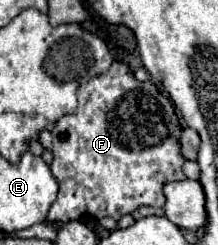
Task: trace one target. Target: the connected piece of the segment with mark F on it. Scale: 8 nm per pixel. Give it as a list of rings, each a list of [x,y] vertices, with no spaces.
[[[114,61],[108,73],[92,77],[86,85],[78,87],[76,113],[60,117],[56,121],[56,127],[52,129],[54,161],[50,169],[58,179],[60,191],[58,199],[48,211],[48,221],[66,223],[72,219],[80,219],[82,215],[92,215],[96,219],[112,217],[118,221],[120,217],[136,211],[142,205],[162,207],[162,185],[168,181],[184,179],[180,131],[180,121],[168,95],[160,91],[154,81],[136,81],[128,65],[124,65],[122,61]]]

